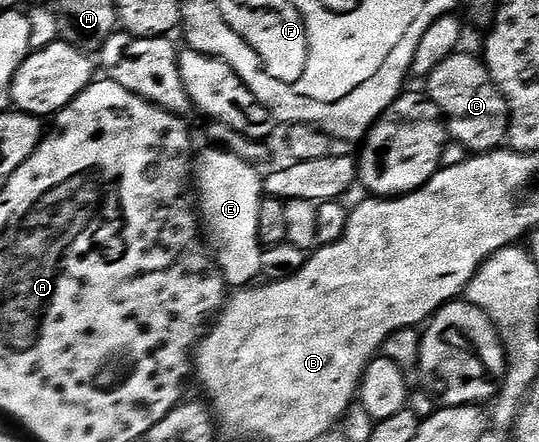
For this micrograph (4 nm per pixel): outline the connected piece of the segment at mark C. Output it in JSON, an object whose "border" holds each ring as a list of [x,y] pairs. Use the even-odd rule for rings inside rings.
{"border":[[[458,50],[448,56],[427,78],[427,95],[439,106],[447,121],[447,132],[456,143],[465,147],[466,153],[480,154],[498,151],[509,134],[509,103],[495,86],[484,59],[468,56]]]}

